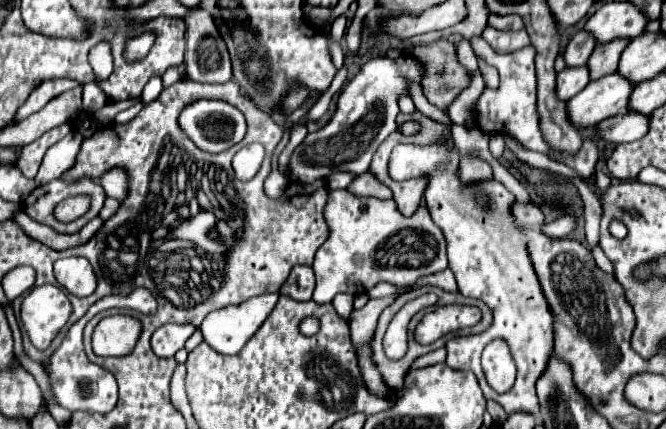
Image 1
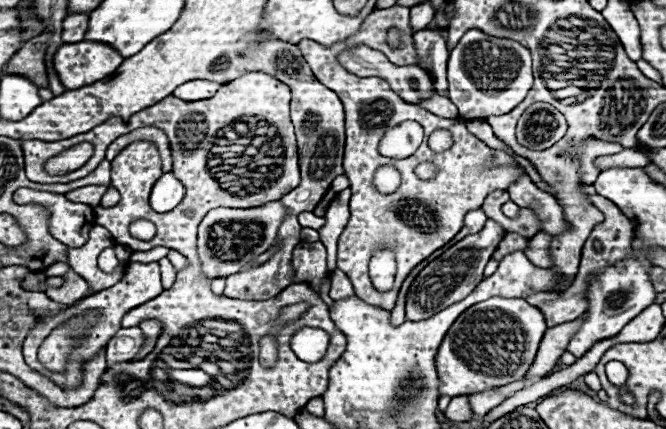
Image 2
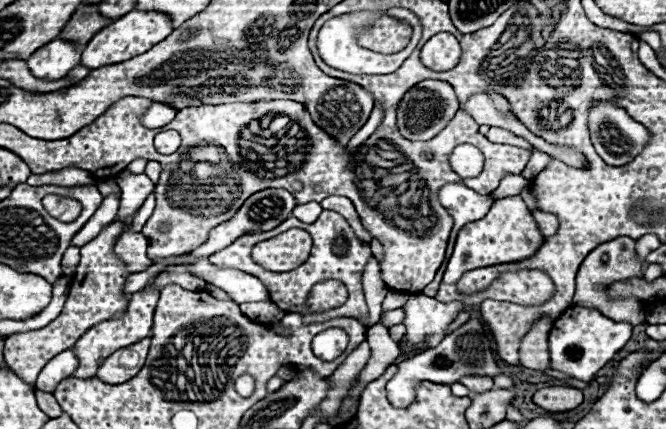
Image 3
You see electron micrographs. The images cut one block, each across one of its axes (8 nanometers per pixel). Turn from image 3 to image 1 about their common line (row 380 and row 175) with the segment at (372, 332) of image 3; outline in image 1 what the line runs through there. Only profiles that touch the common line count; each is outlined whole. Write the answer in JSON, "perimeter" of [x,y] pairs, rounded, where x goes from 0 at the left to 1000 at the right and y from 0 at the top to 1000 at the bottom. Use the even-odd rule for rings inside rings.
{"perimeter":[[[544,406],[544,410],[535,410],[526,434],[520,438],[526,452],[535,452],[535,457],[559,457],[559,462],[589,462],[589,443],[583,434],[574,434],[574,424],[562,420],[559,406]]]}

